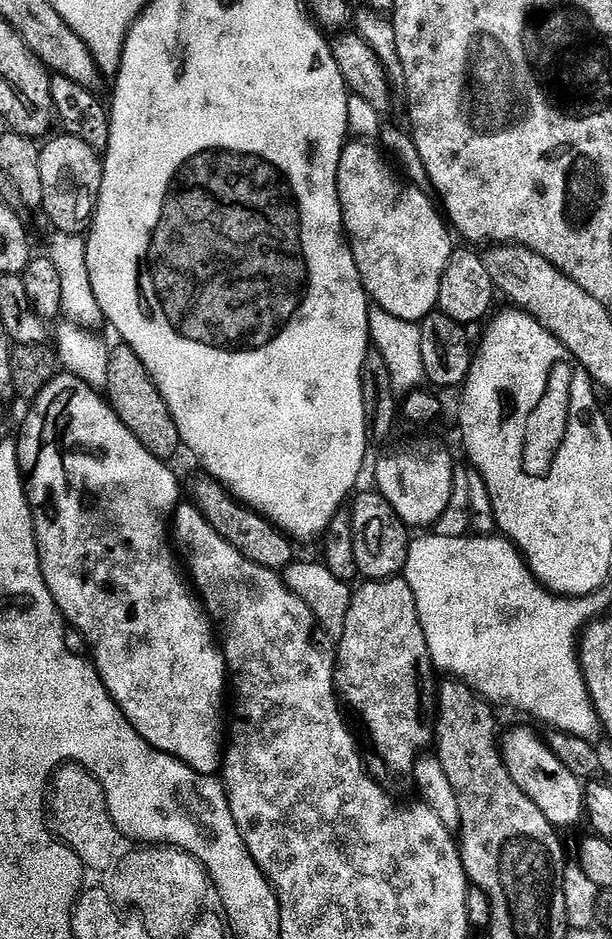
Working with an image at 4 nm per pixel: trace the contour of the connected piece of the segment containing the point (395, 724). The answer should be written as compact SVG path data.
M381 578L364 582L360 589L357 587L352 593L350 610L346 610L346 626L338 644L340 649L334 655L337 697L356 711L381 762L396 776L404 776L407 772L409 775L424 754L420 752L431 749L436 738L434 721L438 716L438 687L414 594L407 582L402 578Z

